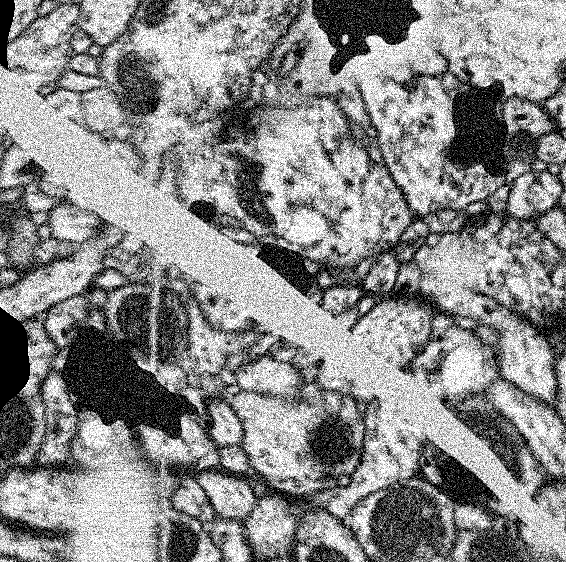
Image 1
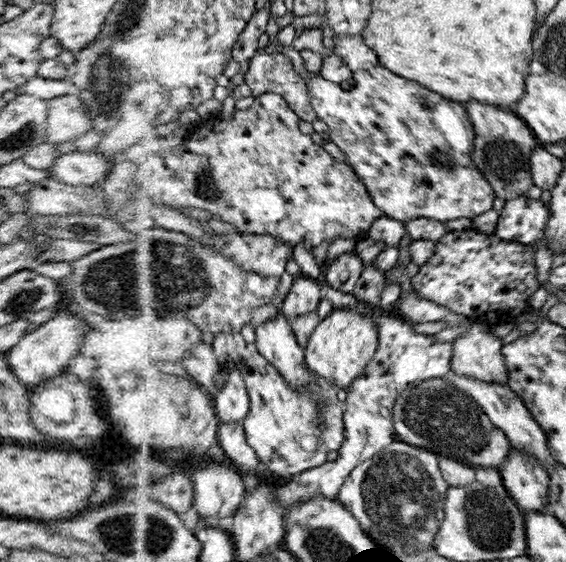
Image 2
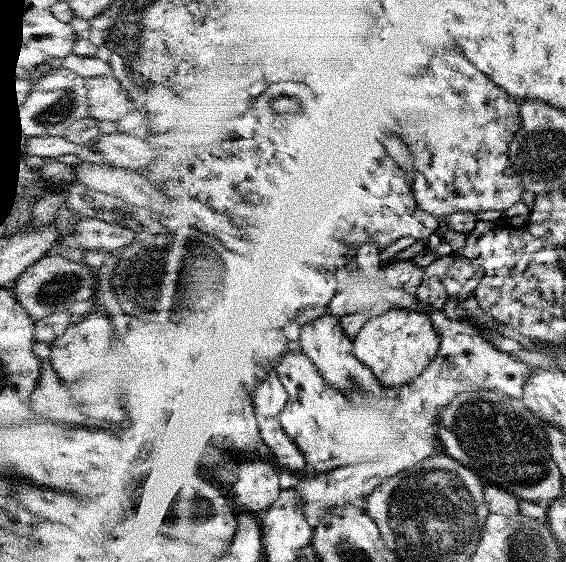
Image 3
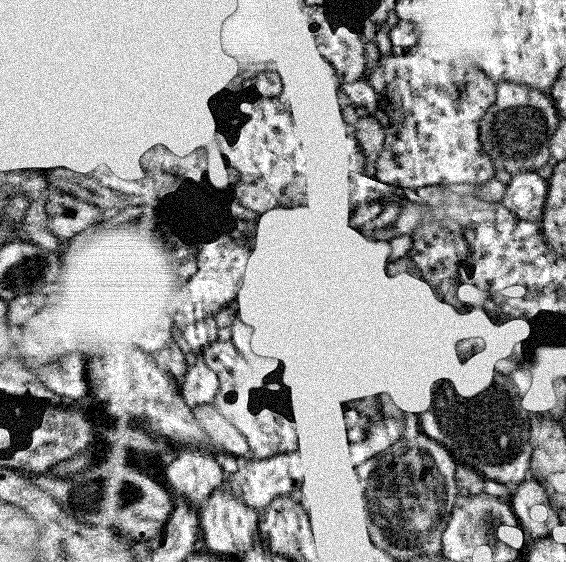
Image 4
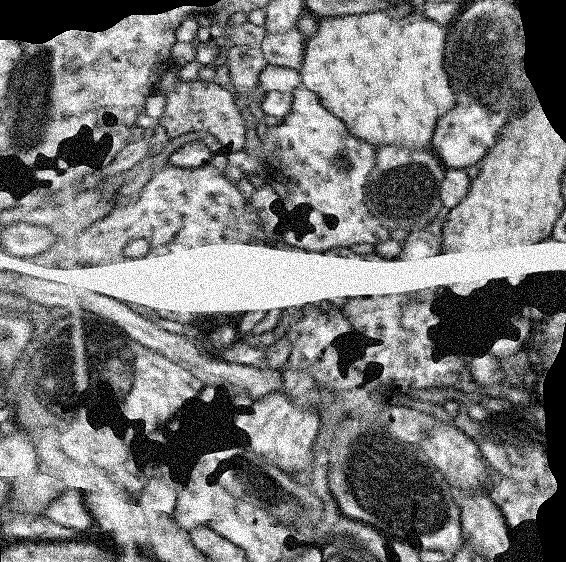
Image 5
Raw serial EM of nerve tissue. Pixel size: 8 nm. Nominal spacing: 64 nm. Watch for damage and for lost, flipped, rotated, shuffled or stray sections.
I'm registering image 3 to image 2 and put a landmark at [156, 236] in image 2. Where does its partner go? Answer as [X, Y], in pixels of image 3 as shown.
[191, 236]

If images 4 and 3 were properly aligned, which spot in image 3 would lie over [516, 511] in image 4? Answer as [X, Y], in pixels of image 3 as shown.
[553, 534]

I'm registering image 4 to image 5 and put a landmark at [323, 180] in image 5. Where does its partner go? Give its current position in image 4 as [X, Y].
[434, 113]

